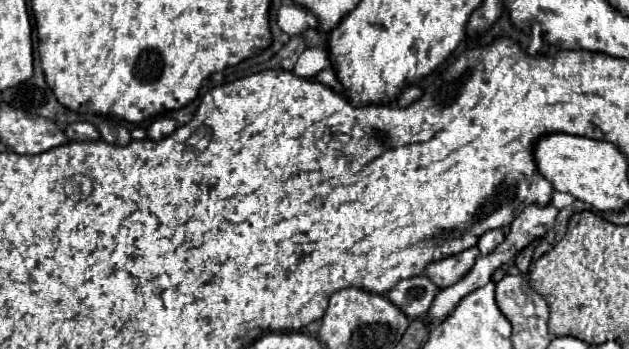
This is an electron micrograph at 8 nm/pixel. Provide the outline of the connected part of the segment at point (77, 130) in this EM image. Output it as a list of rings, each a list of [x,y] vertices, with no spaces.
[[[76,122],[76,124],[70,124],[70,126],[66,126],[64,132],[66,132],[66,136],[68,136],[70,140],[90,140],[90,142],[100,140],[98,128],[96,128],[94,124],[90,124],[90,122]]]

